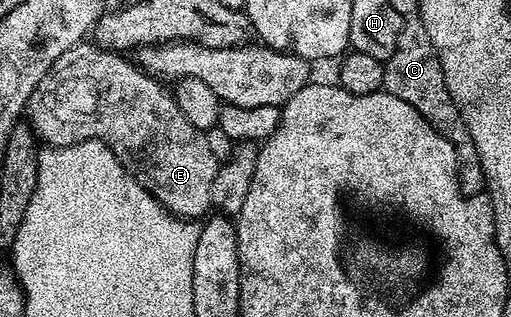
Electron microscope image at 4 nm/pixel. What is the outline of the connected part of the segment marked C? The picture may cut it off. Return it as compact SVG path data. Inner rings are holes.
M419 17L405 18L402 29L398 33L398 45L396 51L384 63L383 90L388 91L394 97L402 97L426 121L430 121L432 127L437 127L454 145L456 156L460 162L460 191L464 195L479 195L485 190L484 170L480 168L480 159L476 155L474 141L468 136L468 130L464 128L464 122L460 111L452 103L450 89L446 89L446 77L442 73L442 65L438 61L438 53L426 34Z

